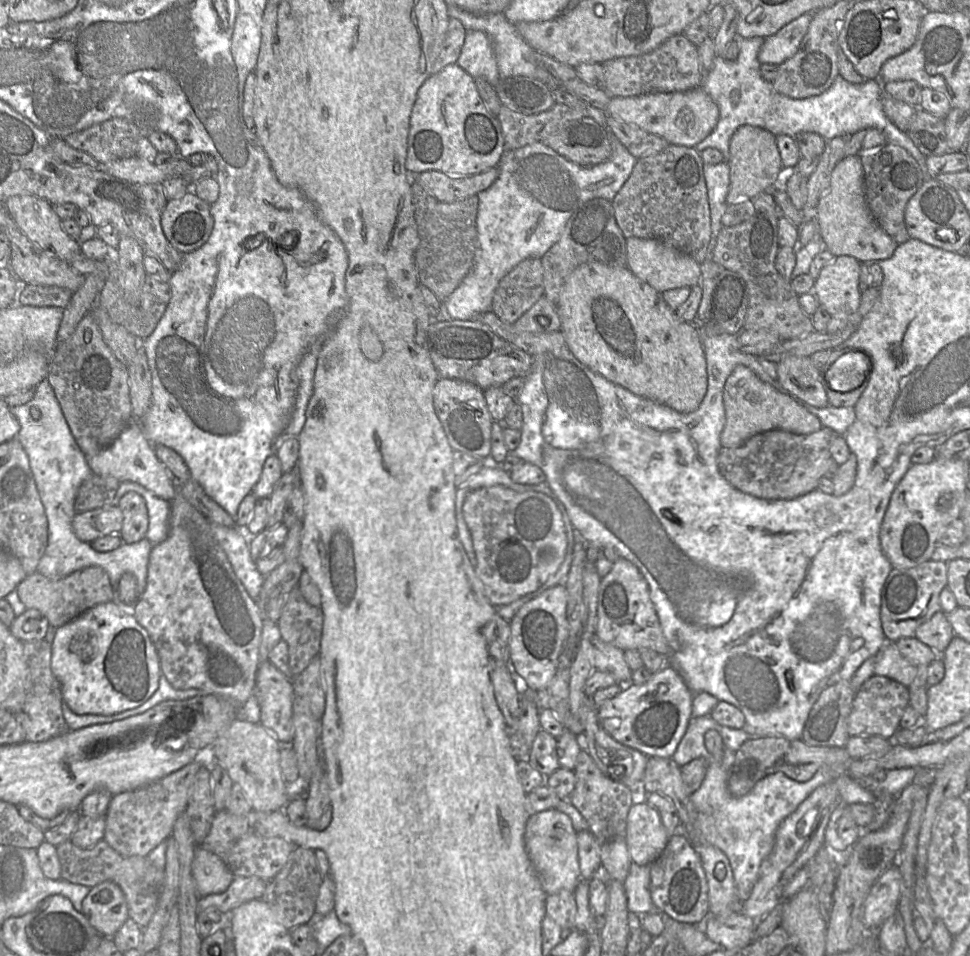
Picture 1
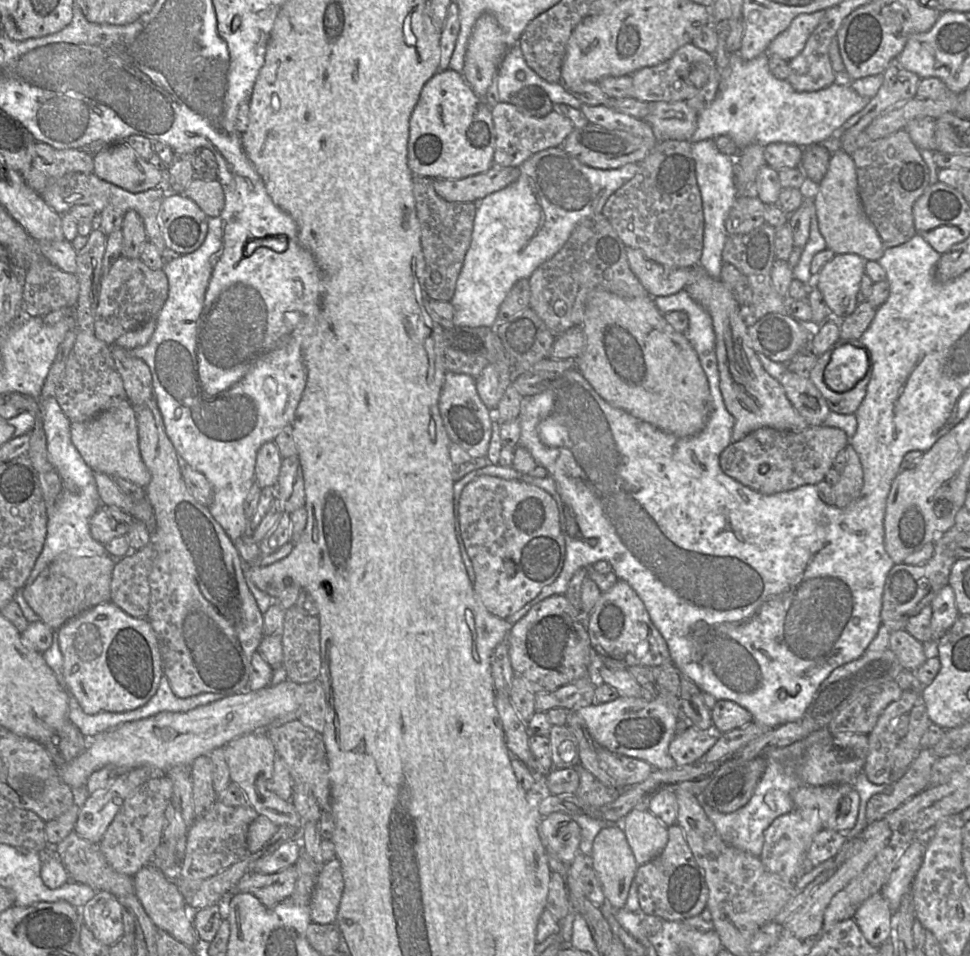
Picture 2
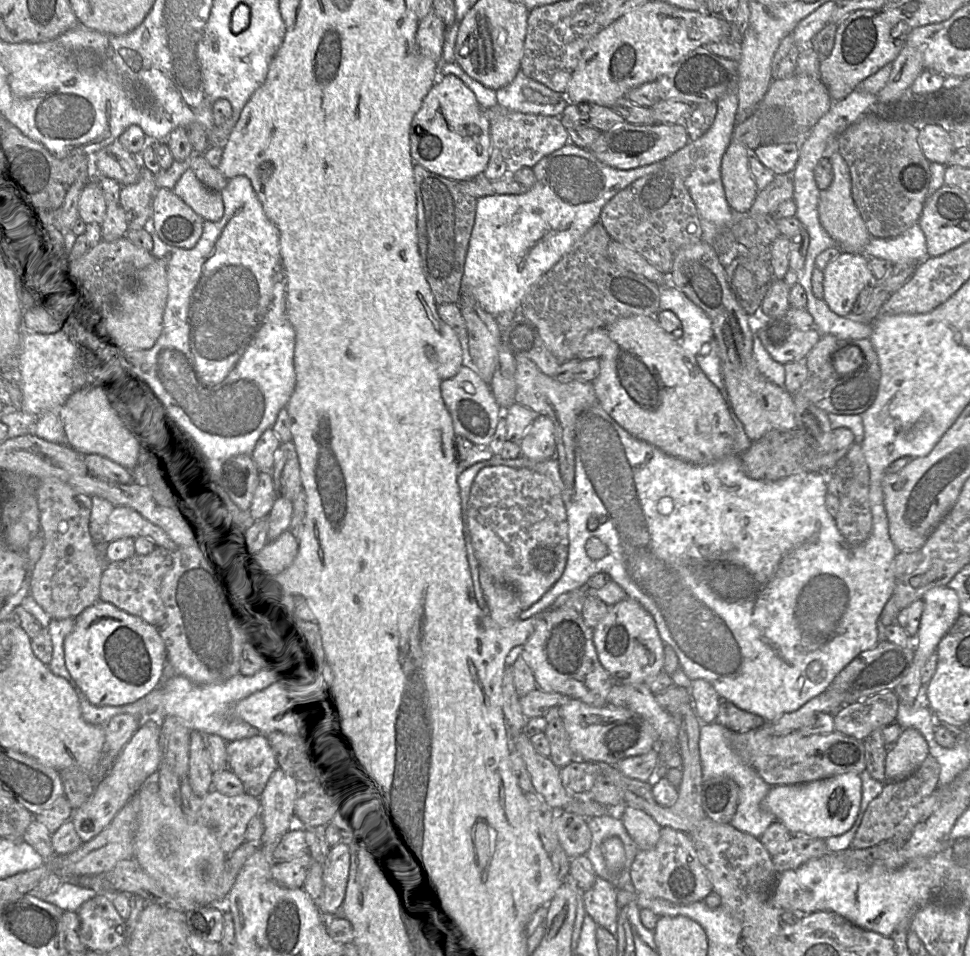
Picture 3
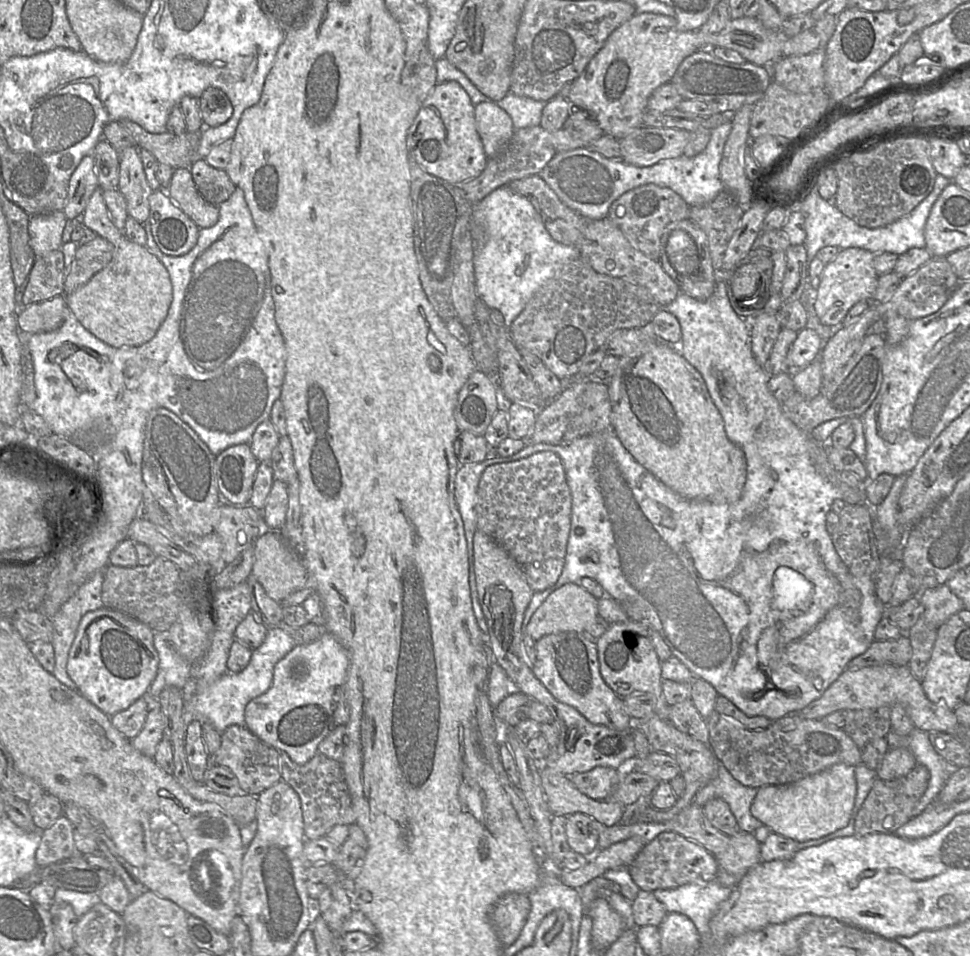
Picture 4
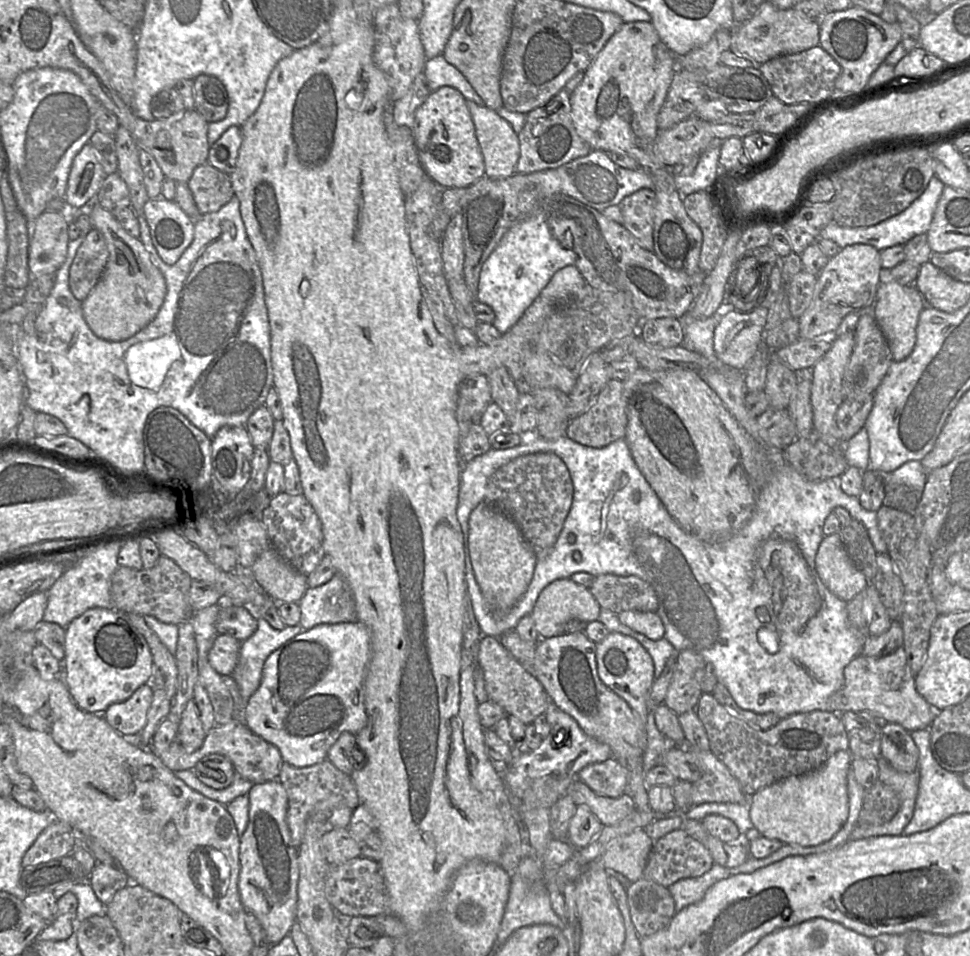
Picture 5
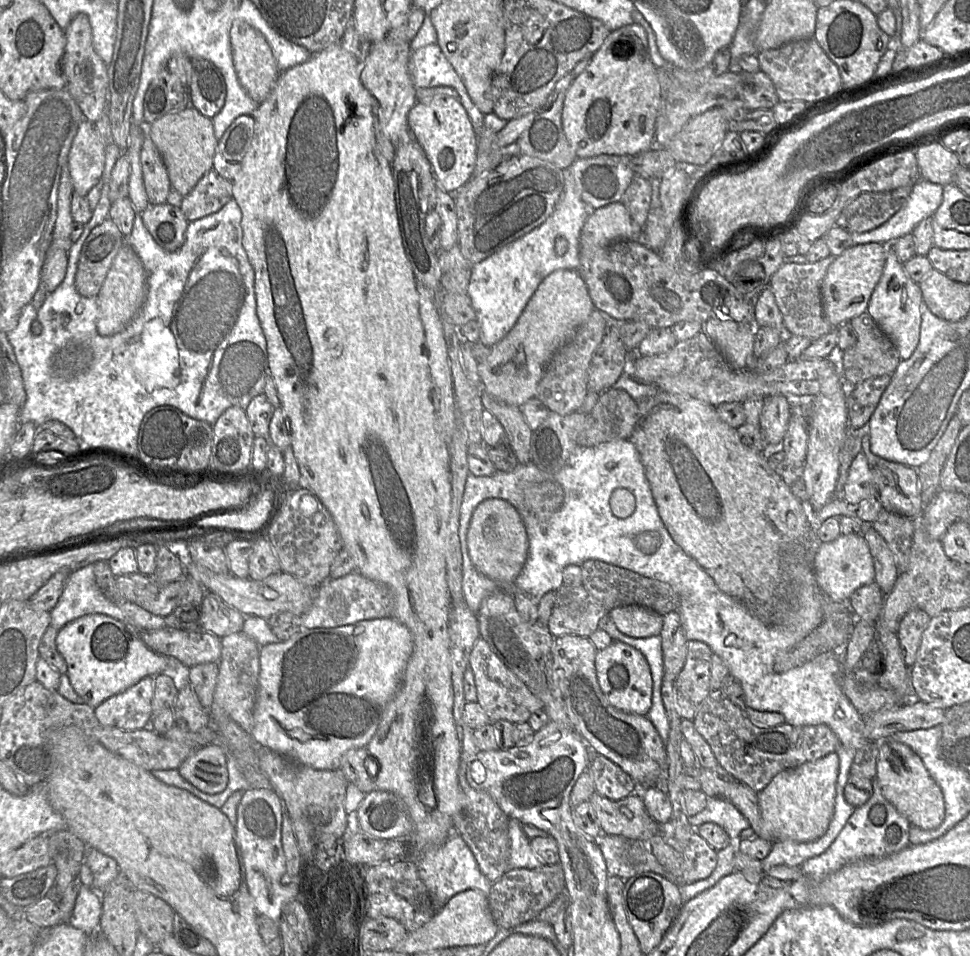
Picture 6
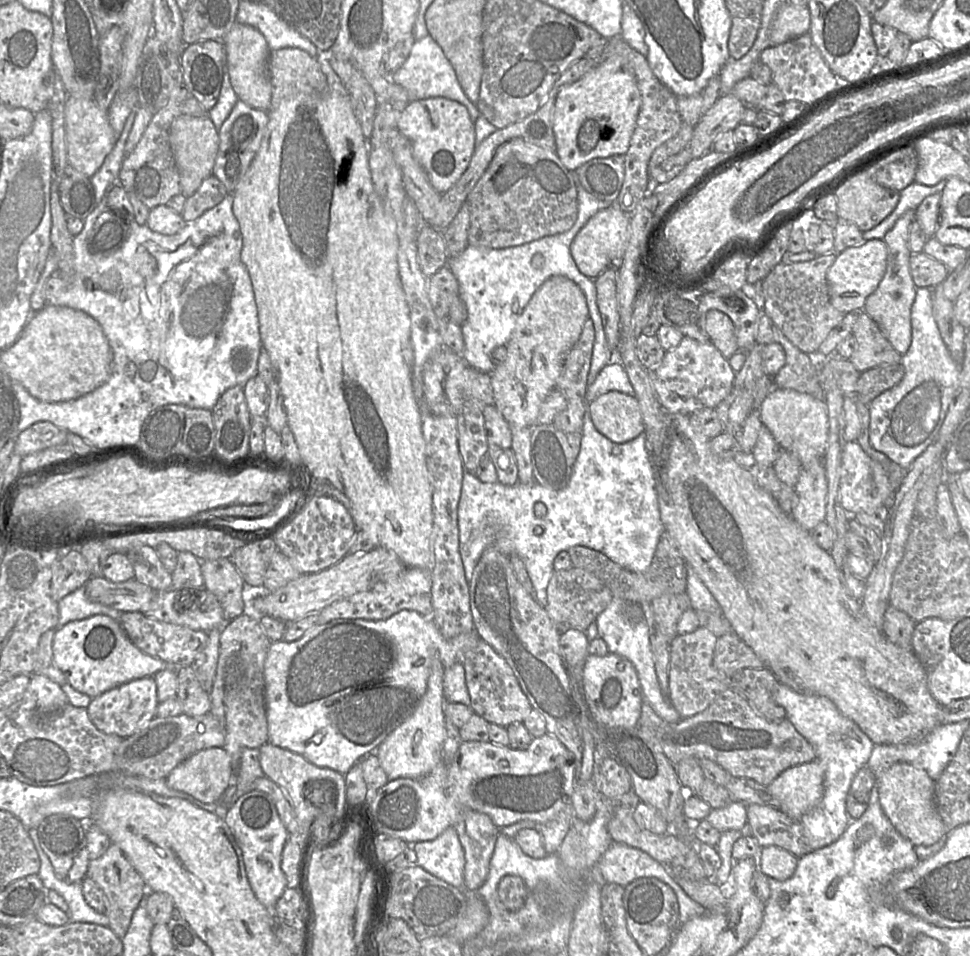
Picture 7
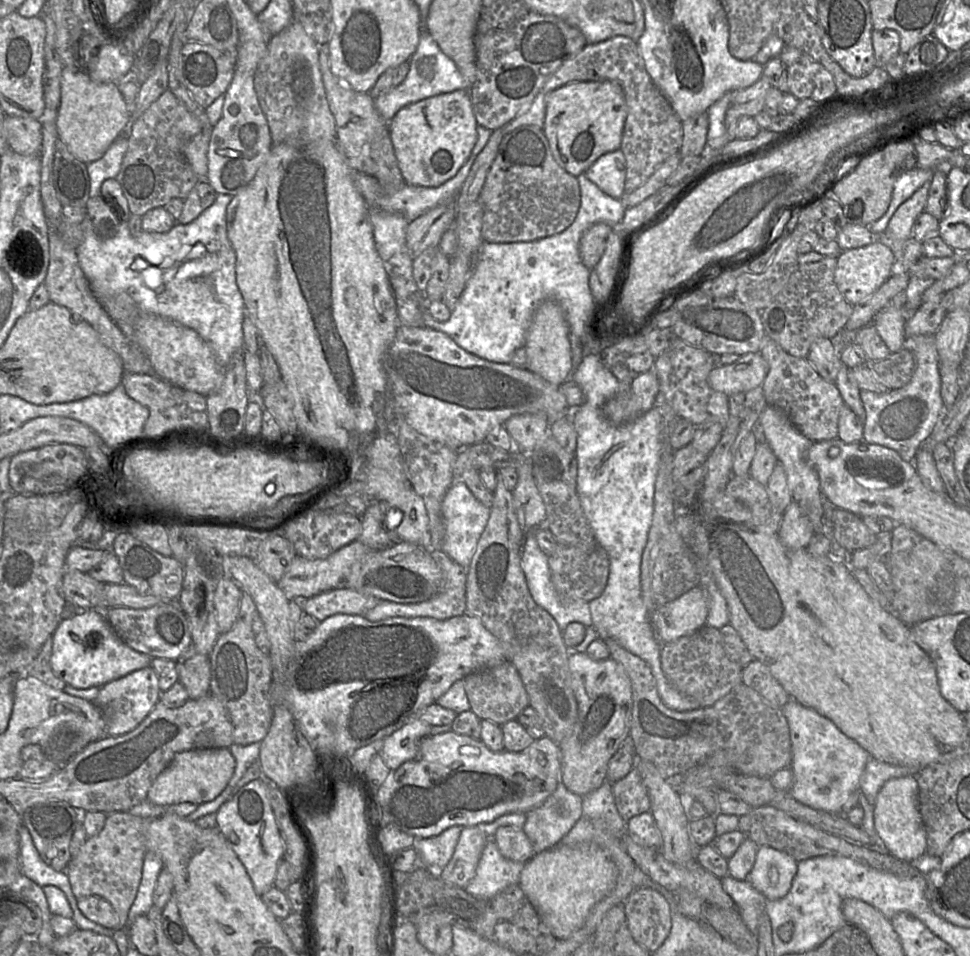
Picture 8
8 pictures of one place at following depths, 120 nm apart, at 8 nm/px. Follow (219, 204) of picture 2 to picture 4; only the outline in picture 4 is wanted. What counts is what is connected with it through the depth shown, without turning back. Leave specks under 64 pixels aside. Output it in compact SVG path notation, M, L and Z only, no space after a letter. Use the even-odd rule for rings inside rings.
M189 168L176 169L167 194L201 229L214 226L219 219L219 206L207 202L199 193Z

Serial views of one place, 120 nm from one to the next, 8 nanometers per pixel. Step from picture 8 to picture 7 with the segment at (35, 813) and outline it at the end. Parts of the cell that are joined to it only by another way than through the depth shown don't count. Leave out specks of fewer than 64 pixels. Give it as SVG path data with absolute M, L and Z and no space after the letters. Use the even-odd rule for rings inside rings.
M53 814L36 828L39 845L59 878L66 879L74 858L85 848L87 824L69 815Z

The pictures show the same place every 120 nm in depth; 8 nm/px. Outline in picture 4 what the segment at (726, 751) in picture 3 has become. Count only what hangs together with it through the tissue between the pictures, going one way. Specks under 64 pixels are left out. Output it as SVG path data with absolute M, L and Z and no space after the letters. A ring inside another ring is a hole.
M719 763L717 777L697 792L694 803L703 807L711 799L724 800L729 805L742 832L752 834L763 826L762 822L751 814L751 805L757 792L758 788L741 784L723 764Z

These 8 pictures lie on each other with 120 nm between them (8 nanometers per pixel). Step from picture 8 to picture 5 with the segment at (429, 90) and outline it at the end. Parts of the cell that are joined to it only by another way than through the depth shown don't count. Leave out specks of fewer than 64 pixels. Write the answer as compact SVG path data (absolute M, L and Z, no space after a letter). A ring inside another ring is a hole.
M443 55L426 60L423 72L431 91L450 86L459 90L467 100L477 105L484 104L482 98L465 76L450 64Z

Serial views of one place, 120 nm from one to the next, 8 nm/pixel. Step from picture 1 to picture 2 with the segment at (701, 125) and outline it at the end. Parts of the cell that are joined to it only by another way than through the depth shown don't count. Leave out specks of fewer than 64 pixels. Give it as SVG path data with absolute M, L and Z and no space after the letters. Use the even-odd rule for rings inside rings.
M686 101L649 102L649 113L645 121L652 127L657 139L689 141L698 125L698 113L689 107Z

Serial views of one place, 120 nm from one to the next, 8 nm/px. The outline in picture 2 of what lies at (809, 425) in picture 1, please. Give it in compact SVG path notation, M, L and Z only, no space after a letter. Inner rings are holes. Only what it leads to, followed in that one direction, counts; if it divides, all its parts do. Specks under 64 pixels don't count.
M697 265L692 268L692 275L685 290L712 318L716 337L720 390L727 410L735 419L732 442L737 442L761 428L793 432L807 429L809 427L807 421L794 408L780 382L762 367L757 353L751 346L748 326L740 316L738 304L722 281L712 278Z

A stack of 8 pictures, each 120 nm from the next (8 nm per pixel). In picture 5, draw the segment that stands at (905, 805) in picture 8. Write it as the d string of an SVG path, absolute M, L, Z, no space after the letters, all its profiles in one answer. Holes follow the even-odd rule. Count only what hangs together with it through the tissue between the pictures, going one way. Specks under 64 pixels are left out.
M888 722L881 731L881 757L897 771L918 771L919 752L911 734L903 726Z

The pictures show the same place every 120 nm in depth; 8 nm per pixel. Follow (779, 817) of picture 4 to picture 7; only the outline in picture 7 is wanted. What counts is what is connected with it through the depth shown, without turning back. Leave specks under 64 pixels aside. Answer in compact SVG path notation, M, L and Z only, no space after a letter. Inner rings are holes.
M815 759L781 772L769 785L776 807L792 819L800 820L822 798L824 768Z

